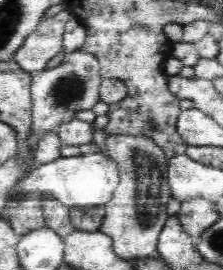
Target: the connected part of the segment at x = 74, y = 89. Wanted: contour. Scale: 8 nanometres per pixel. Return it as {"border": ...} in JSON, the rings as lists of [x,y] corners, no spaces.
{"border":[[[74,50],[64,56],[63,61],[54,68],[45,68],[32,74],[30,97],[32,98],[32,125],[27,144],[32,156],[43,134],[51,132],[55,126],[75,119],[79,110],[89,110],[100,101],[100,84],[104,76],[100,73],[99,61],[93,53]]]}

